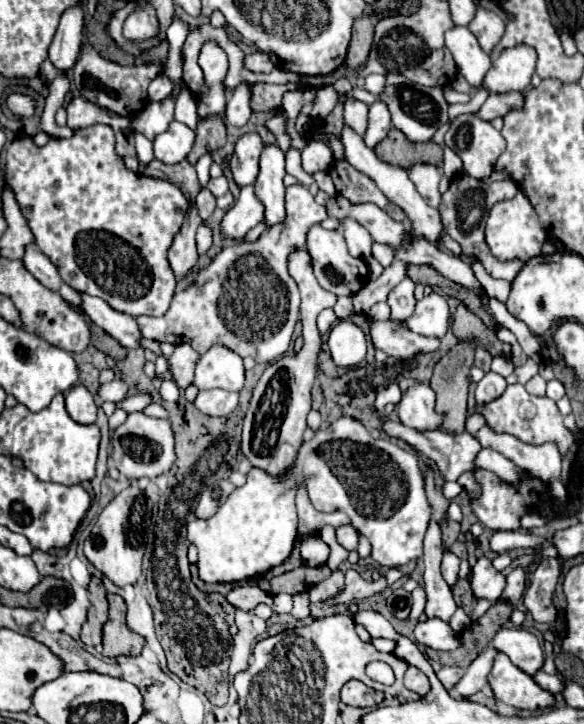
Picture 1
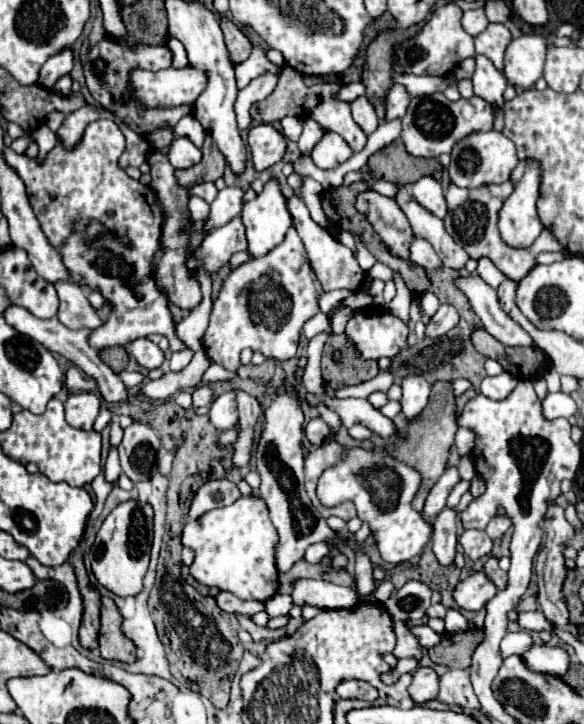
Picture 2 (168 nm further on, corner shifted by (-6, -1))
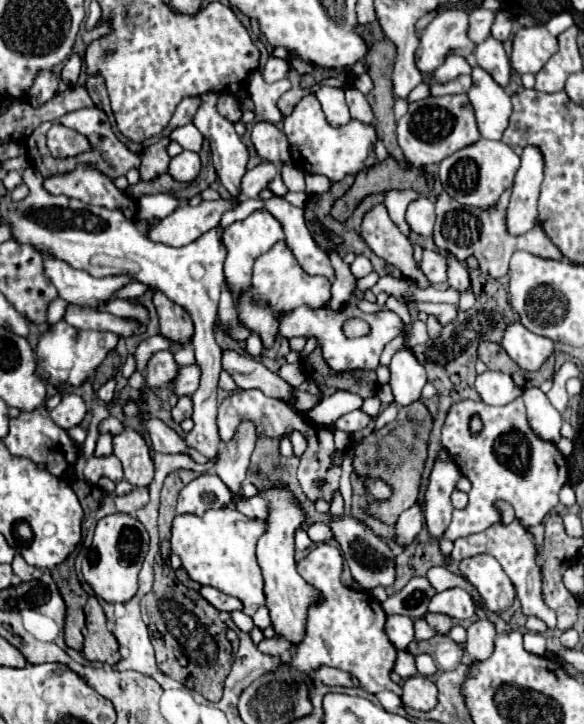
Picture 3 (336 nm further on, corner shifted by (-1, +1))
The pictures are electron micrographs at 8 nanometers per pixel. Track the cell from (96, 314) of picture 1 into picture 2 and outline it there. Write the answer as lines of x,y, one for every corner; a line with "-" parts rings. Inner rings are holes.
141,337
141,339
135,339
133,343
127,345
127,351
137,359
137,363
145,369
159,369
163,363
165,363
165,355
163,351
151,343
149,339

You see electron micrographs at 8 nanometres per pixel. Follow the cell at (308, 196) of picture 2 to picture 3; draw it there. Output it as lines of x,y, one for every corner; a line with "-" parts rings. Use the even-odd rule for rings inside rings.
330,249
330,261
336,267
336,283
332,283
332,297
328,307
332,311
340,311
342,307
348,305
350,293
356,287
356,277
350,273
350,267
342,261
336,249

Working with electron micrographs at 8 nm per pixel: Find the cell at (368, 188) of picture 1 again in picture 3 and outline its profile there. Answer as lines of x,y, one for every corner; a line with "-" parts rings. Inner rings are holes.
380,203
372,207
362,221
362,237
366,245
382,257
386,263
392,263
402,271
406,279
416,281
418,287
428,287
428,279
420,269
416,269
416,263
412,259
412,243
408,237
396,227
396,223
390,219
388,209

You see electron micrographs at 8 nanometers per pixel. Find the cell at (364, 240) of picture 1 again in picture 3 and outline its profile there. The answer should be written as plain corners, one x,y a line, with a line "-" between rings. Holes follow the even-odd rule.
358,255
356,261
350,265
350,271
354,273
356,279
360,279
360,277
364,277
364,275
368,275
372,271
372,263
364,255

